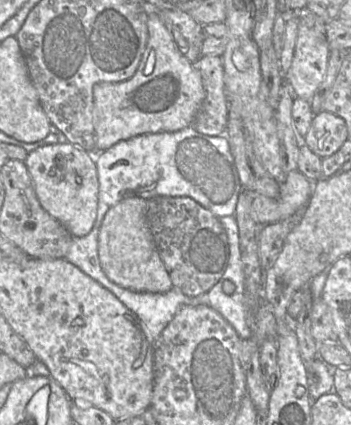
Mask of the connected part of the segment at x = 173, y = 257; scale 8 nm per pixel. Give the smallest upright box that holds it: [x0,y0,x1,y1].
[147,196,229,297]

